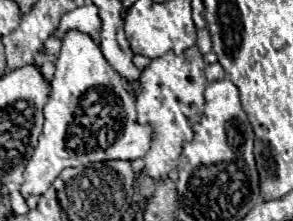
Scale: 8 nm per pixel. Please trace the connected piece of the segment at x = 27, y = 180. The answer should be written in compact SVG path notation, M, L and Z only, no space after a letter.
M68 32L62 38L62 50L56 62L56 74L54 74L54 80L50 82L48 104L44 106L42 134L38 138L38 146L34 148L30 162L26 164L20 194L24 198L32 194L42 196L64 168L86 166L90 162L142 158L150 148L150 138L152 138L152 128L136 124L136 108L134 108L132 94L124 88L124 80L104 60L104 54L100 52L100 48L92 42L90 36L82 32Z

